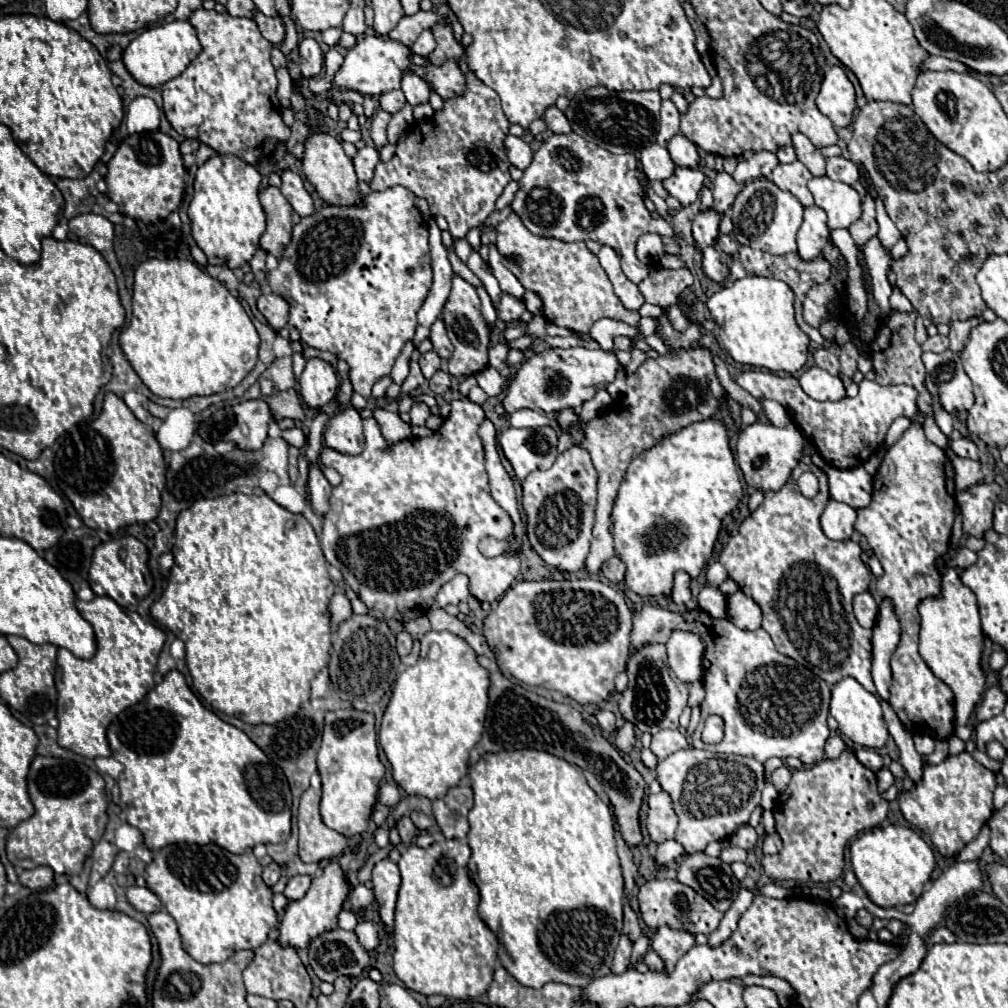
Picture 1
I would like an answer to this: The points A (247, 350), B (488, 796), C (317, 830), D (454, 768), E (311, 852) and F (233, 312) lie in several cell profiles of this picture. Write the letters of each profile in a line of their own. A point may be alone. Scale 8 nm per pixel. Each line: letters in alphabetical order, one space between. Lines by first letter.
A F
B
C E
D

